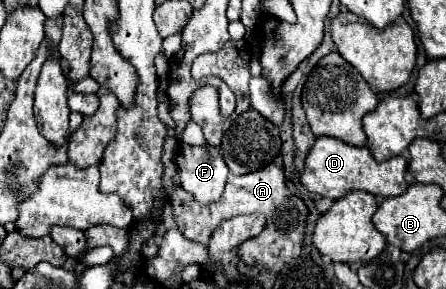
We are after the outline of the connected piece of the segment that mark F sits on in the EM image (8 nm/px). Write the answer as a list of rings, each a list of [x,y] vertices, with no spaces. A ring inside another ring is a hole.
[[[179,145],[175,153],[175,165],[181,187],[193,193],[201,205],[219,201],[229,175],[219,147]]]

